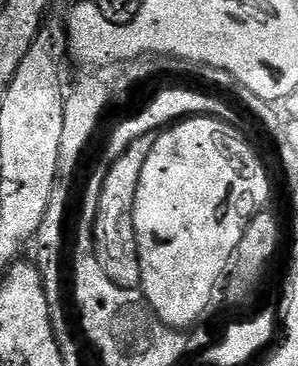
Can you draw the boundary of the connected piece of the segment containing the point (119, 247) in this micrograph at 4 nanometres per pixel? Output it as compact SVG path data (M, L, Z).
M154 135L136 137L136 141L132 141L132 145L128 145L128 149L124 149L124 153L120 153L108 169L99 193L99 205L94 218L94 256L96 261L100 261L100 269L104 269L106 276L124 289L138 289L142 286L140 253L136 249L134 229L134 201L140 172L144 169L148 153L152 153L154 140Z

